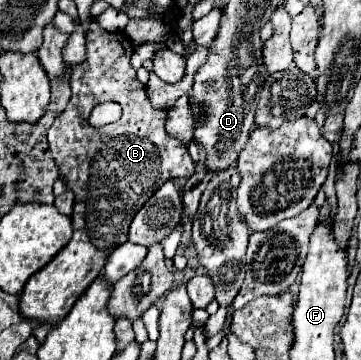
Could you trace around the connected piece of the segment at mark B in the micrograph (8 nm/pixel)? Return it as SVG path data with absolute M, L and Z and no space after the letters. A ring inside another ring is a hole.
M89 18L85 36L87 58L71 66L73 96L49 128L51 156L67 188L75 194L73 238L47 266L27 280L19 302L19 310L27 320L55 322L65 318L75 300L103 272L109 254L127 242L131 220L153 192L173 178L189 178L195 172L187 146L165 130L167 110L153 108L145 84L135 76L135 68L131 66L133 46L127 36L103 30L95 18ZM105 100L121 104L123 116L115 124L93 128L89 114Z

